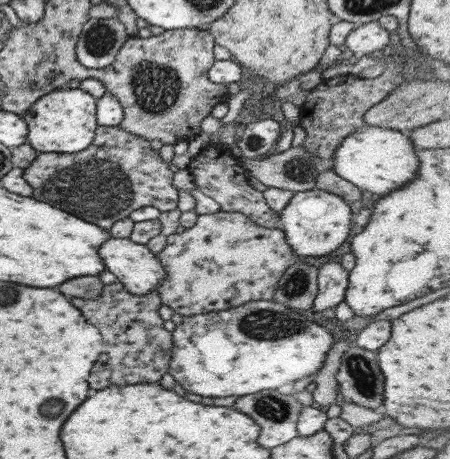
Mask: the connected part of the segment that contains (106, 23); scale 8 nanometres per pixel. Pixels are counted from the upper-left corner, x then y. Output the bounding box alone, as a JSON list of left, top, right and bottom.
[74,18,128,72]

